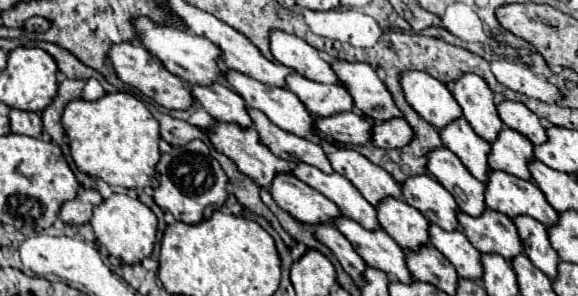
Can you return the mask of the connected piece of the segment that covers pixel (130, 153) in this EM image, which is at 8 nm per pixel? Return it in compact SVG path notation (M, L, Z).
M118 91L106 93L96 101L74 99L62 113L62 127L70 139L72 159L80 171L104 179L110 187L158 187L156 163L160 159L160 123L134 95Z

